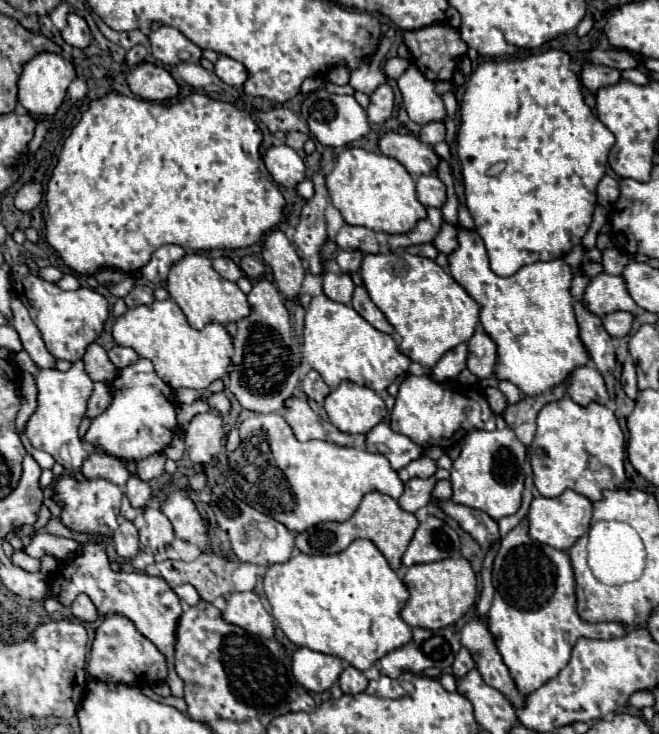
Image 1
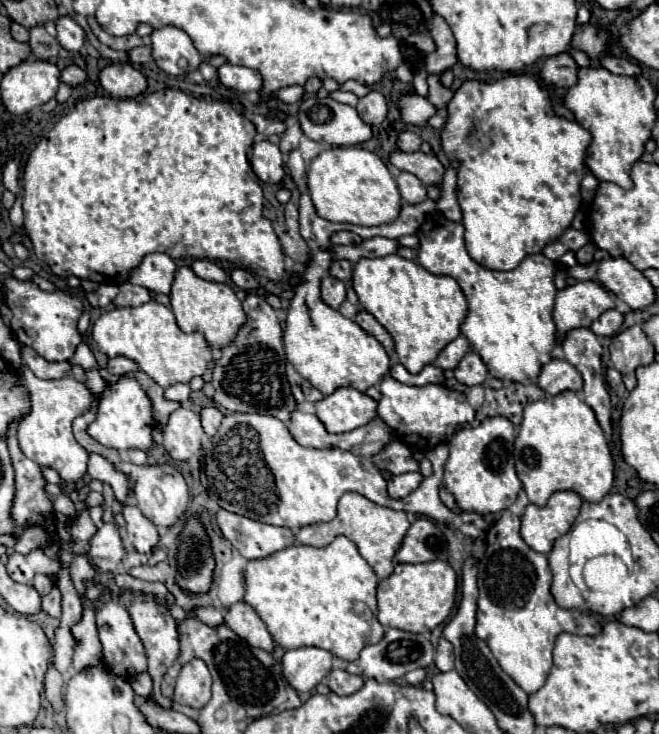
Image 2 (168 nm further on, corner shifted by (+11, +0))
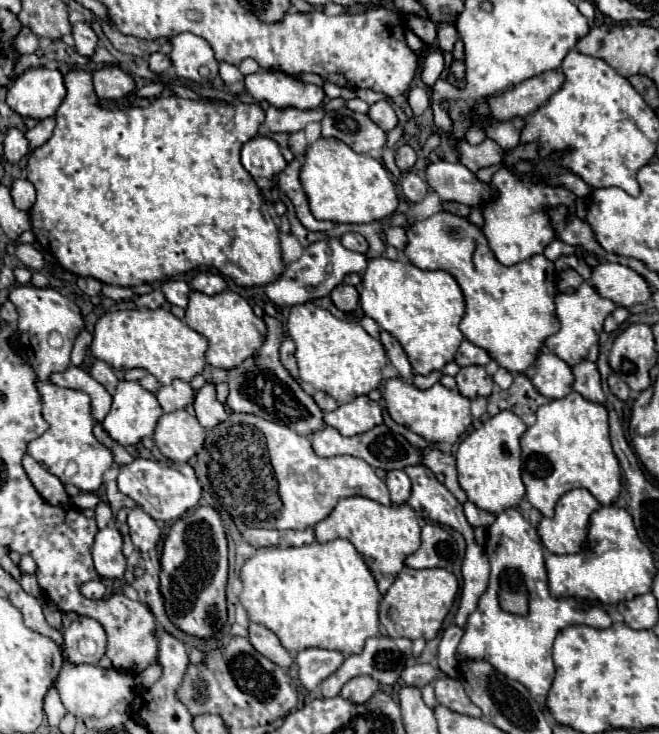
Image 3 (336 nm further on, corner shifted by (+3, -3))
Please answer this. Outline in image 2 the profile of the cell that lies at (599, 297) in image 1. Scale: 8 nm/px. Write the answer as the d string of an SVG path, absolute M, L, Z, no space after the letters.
M578 281L558 291L554 303L556 343L562 343L572 329L590 327L608 309L614 309L614 299L596 281Z

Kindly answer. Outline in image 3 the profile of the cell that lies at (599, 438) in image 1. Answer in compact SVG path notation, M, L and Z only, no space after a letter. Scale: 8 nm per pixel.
M570 392L564 398L550 400L536 412L536 422L522 440L522 482L528 502L550 518L558 498L574 488L586 488L604 506L620 494L620 464L614 456L608 436L608 410L602 404L588 402Z

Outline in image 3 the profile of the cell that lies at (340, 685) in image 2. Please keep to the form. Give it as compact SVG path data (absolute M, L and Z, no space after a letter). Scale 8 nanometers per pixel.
M356 676L352 680L348 680L340 692L342 698L350 700L350 702L356 702L356 704L362 704L366 702L374 692L378 690L378 684L370 678L370 676Z

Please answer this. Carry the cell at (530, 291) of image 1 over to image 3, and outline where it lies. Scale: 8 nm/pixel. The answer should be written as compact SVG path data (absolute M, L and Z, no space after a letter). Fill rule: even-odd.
M438 212L426 220L416 222L414 226L410 226L406 230L406 236L408 236L408 244L406 244L404 254L410 258L410 262L414 266L418 266L422 270L446 270L458 280L458 284L464 292L464 298L466 298L466 314L460 322L460 332L472 344L484 348L490 354L490 358L496 360L498 366L502 366L504 370L514 372L514 374L524 374L538 358L540 348L544 346L544 340L548 336L556 334L560 328L560 322L556 316L556 306L554 306L554 296L556 296L554 262L548 260L544 254L538 254L520 264L506 268L494 258L480 228L472 226L466 218L454 216L450 212ZM476 250L478 250L478 268L474 266Z

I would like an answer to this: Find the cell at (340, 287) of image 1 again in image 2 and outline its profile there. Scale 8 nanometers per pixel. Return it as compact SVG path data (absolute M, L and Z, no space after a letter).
M326 275L322 279L320 291L322 291L324 303L328 303L332 309L338 309L342 305L342 301L346 299L346 287L344 287L344 283L340 279L336 279L336 277L330 277L330 275Z

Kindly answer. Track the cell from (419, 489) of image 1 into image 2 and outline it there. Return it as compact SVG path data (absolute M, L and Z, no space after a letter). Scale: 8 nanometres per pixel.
M402 473L402 475L394 475L388 481L388 495L392 499L404 499L414 489L418 489L418 485L422 483L422 479L424 479L422 473Z

